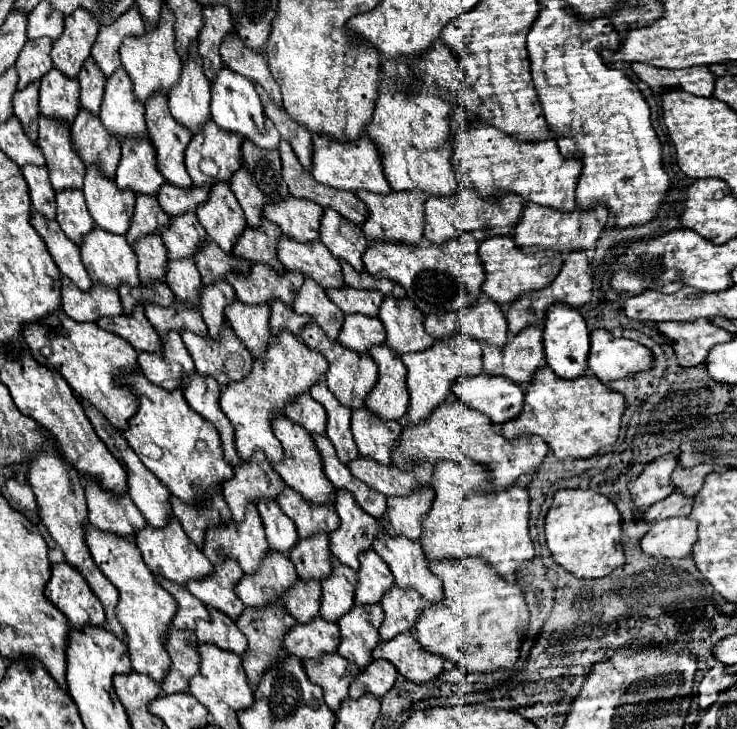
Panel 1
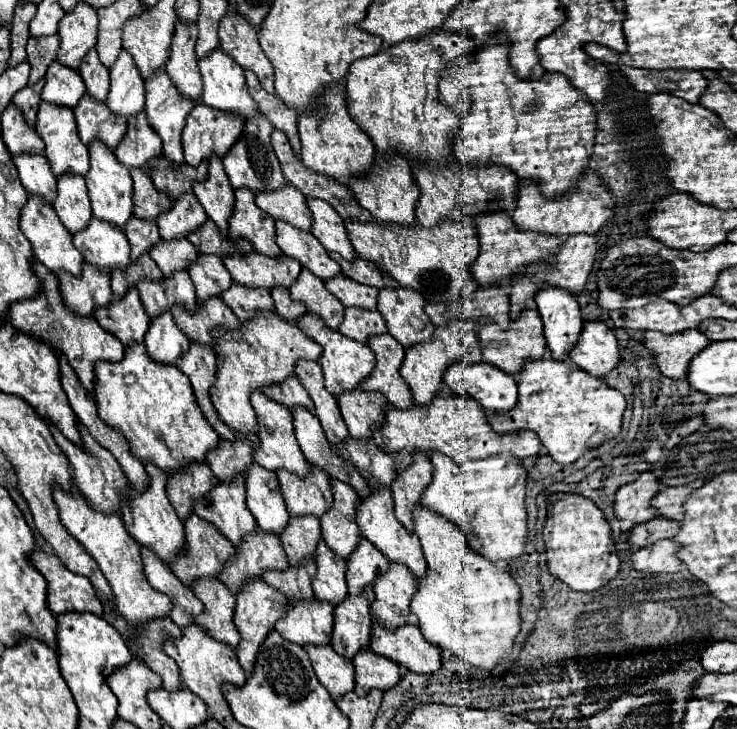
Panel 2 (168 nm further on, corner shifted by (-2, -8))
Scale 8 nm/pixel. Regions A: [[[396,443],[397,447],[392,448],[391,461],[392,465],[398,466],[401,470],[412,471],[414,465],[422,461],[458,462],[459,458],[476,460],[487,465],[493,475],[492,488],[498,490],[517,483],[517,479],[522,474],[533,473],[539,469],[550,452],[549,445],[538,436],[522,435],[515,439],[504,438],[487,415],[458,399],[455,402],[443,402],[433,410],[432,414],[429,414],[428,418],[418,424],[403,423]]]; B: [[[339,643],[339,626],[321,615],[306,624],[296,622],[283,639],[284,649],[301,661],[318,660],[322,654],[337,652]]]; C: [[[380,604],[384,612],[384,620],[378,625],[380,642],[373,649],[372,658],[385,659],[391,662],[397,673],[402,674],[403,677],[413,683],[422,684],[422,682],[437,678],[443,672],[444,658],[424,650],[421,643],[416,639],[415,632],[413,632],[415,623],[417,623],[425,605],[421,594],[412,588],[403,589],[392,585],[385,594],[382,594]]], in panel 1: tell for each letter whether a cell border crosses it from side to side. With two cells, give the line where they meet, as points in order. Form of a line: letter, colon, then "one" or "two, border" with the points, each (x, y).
A: one
B: one
C: two, border (412, 631), (401, 631), (393, 637), (380, 641)

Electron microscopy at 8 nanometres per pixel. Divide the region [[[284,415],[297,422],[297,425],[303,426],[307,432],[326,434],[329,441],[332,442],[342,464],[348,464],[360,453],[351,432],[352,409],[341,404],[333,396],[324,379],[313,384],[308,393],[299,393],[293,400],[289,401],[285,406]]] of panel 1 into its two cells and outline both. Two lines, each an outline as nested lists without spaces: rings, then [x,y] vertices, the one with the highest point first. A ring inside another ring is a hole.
[[[324,379],[313,384],[308,394],[325,408],[327,414],[325,434],[332,442],[340,462],[348,464],[360,453],[351,432],[352,409],[341,404],[333,396]]]
[[[302,392],[286,404],[284,415],[307,432],[325,434],[327,414],[325,408],[316,402],[308,393]]]

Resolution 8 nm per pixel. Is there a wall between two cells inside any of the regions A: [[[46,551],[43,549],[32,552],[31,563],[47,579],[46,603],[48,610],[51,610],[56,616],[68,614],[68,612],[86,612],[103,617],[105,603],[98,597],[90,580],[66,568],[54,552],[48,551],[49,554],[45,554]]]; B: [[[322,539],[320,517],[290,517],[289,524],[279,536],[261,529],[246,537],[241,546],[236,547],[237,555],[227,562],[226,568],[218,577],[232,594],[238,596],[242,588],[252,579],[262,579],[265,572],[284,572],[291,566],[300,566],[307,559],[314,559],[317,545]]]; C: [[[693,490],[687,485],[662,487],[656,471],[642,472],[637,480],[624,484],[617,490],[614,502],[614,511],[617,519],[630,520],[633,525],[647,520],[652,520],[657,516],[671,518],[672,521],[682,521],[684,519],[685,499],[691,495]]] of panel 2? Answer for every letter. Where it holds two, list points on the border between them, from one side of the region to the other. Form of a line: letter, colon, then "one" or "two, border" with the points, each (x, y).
A: one
B: two, border (279, 536), (283, 552), (290, 564)
C: two, border (662, 488), (650, 499), (650, 502), (659, 511), (659, 514)

